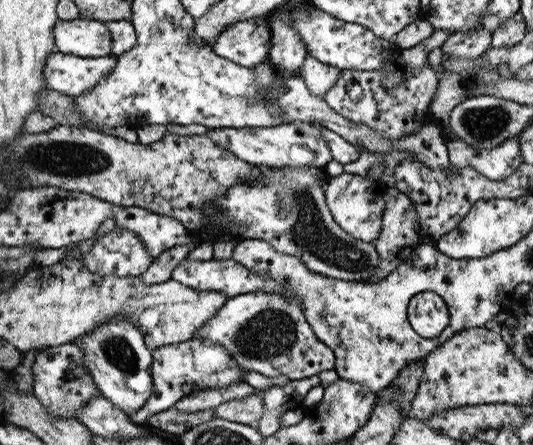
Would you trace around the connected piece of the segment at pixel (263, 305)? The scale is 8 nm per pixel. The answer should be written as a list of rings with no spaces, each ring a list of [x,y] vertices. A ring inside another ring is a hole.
[[[254,291],[229,298],[227,303],[205,323],[193,338],[205,338],[222,345],[237,360],[237,363],[245,370],[256,371],[267,377],[285,375],[289,380],[305,379],[319,375],[325,370],[334,369],[334,351],[319,339],[310,323],[307,323],[303,310],[299,305],[285,301],[283,296],[264,291]]]

